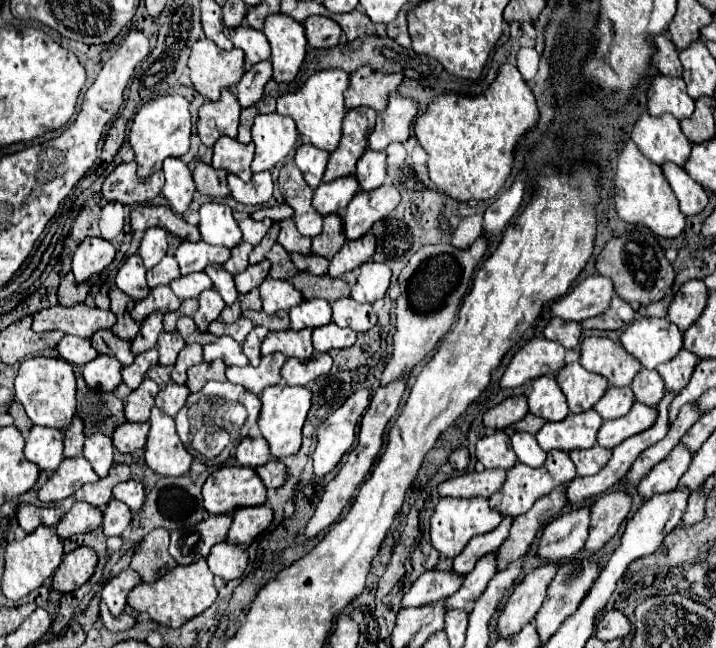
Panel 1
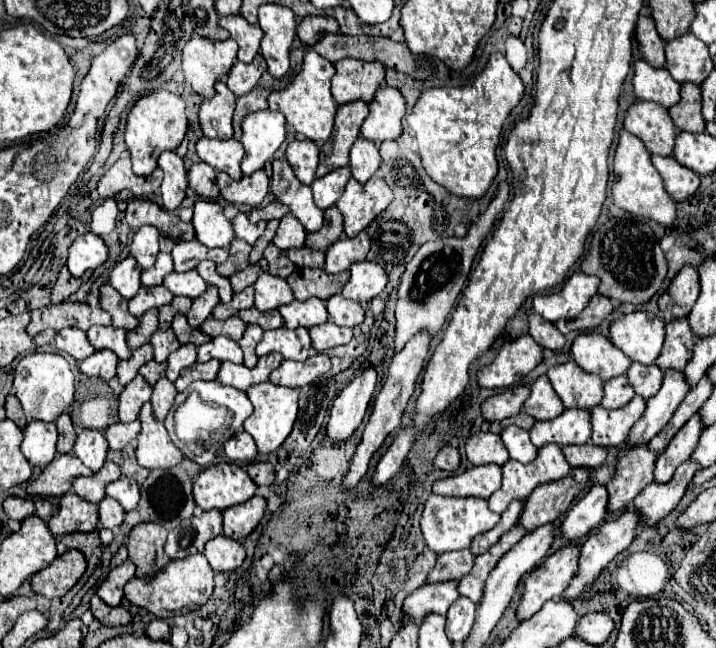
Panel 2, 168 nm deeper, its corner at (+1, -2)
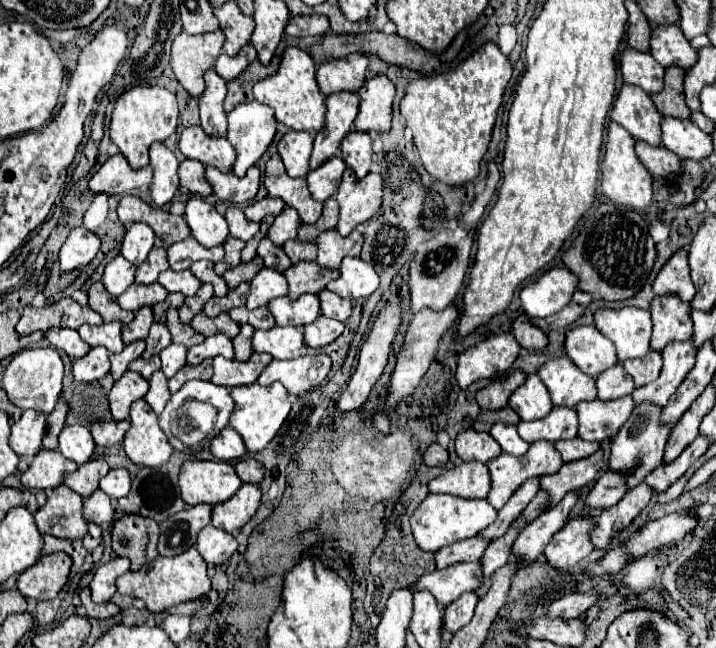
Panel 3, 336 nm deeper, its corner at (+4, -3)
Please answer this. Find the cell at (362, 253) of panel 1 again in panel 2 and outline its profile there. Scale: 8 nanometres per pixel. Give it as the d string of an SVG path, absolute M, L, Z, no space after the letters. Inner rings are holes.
M360 232L356 238L338 238L334 246L326 250L324 270L328 274L344 272L352 262L366 260L368 250L370 250L370 236L366 232Z

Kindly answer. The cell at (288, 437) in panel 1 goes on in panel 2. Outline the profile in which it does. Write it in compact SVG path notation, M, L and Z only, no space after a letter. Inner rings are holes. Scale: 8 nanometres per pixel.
M260 382L254 384L246 390L246 396L250 398L254 412L244 420L244 430L250 432L250 436L254 438L258 452L260 454L270 454L274 452L292 432L292 426L296 422L298 416L298 392L294 388L286 388L286 386L276 386L270 382Z

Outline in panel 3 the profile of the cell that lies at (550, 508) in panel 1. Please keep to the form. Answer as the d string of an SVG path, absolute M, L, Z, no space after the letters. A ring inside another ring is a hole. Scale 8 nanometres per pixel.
M599 449L595 455L591 455L587 459L565 463L555 475L543 477L541 489L547 491L547 497L549 497L549 505L545 507L545 511L549 511L553 505L557 505L567 493L579 491L581 487L591 483L595 479L595 475L599 473L601 465L603 465L603 449Z

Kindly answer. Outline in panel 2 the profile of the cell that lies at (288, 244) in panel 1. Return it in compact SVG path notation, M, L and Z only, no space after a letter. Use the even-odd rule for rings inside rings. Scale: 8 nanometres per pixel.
M286 214L282 220L280 220L280 226L276 230L276 236L274 236L274 244L286 252L290 248L302 248L304 246L304 240L306 240L306 230L304 226L298 222L296 216L292 214Z

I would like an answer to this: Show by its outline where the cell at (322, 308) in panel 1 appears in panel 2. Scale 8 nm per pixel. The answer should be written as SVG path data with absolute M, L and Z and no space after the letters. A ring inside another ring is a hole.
M310 298L310 300L292 300L290 304L284 304L278 308L282 318L284 318L284 326L286 328L312 328L316 324L322 324L328 320L328 312L326 306L320 298Z

